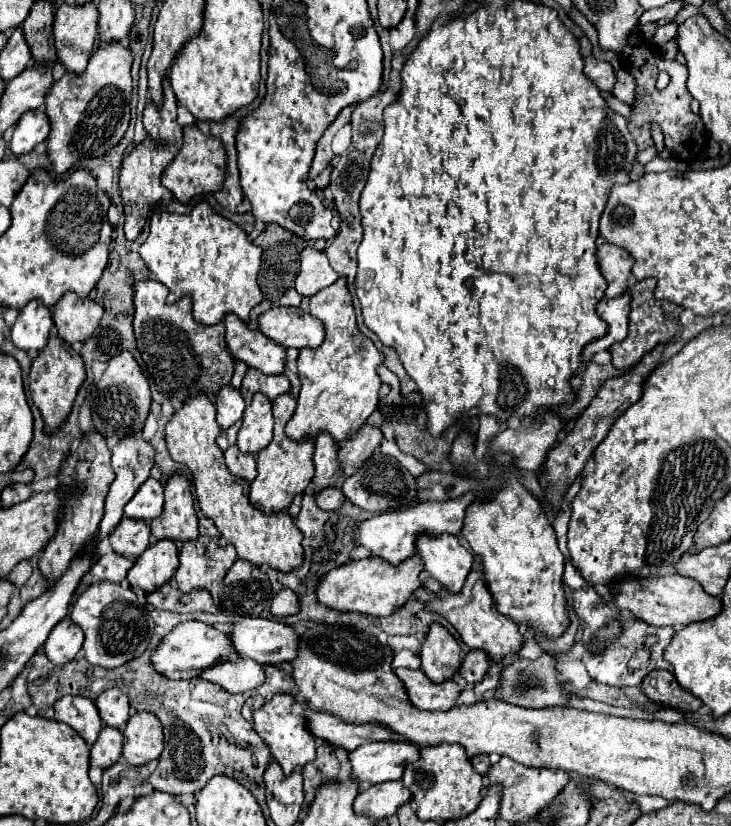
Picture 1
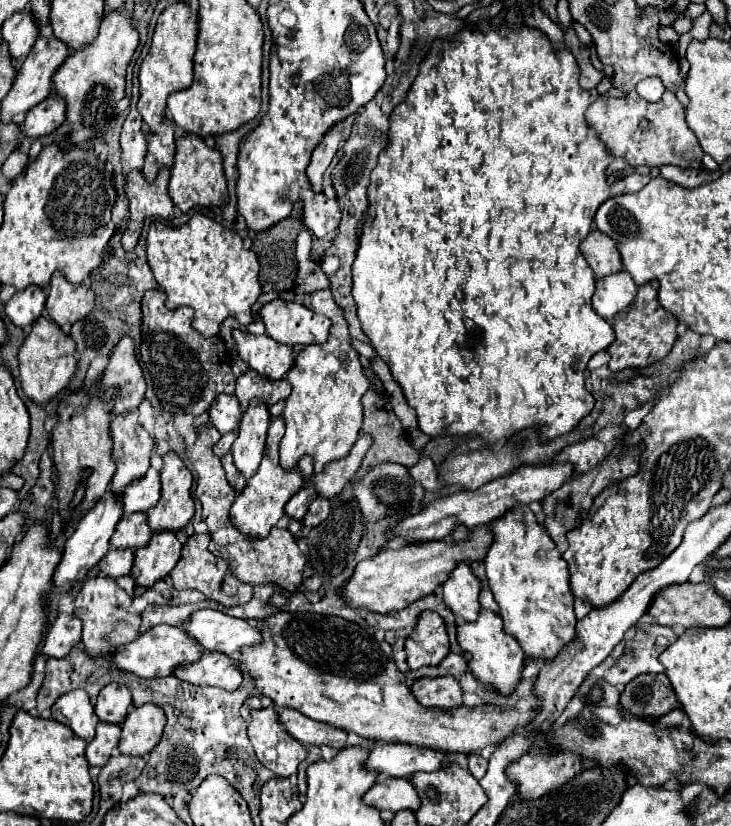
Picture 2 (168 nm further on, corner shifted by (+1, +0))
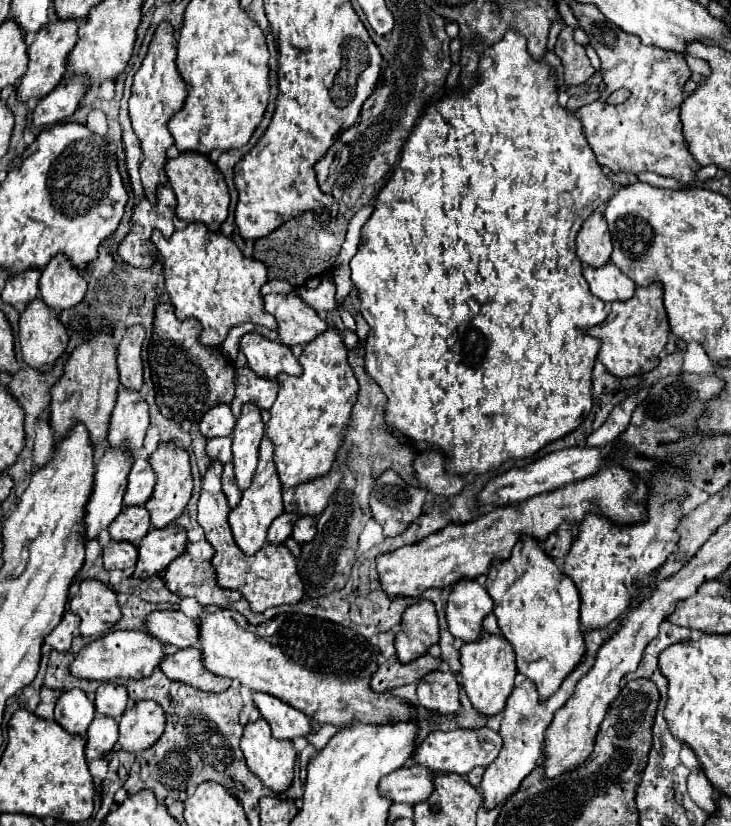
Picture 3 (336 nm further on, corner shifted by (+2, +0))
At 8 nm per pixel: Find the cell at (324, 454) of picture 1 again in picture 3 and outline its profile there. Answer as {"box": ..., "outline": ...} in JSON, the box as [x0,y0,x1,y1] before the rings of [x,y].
{"box":[268,512,300,544],"outline":[[[282,512],[278,516],[278,520],[274,520],[268,530],[268,542],[272,542],[272,544],[284,542],[292,534],[292,526],[298,518],[300,518],[298,512]]]}

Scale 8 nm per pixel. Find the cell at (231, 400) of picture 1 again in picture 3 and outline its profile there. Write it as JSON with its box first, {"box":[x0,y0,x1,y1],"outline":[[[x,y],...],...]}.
{"box":[200,404,236,438],"outline":[[[216,404],[206,412],[200,420],[200,432],[206,438],[216,438],[216,436],[230,436],[236,426],[236,418],[232,416],[230,404]]]}

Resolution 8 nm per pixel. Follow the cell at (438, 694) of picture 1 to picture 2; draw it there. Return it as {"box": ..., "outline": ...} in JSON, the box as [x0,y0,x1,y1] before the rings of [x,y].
{"box":[411,676,461,708],"outline":[[[453,676],[419,678],[411,684],[413,696],[427,708],[457,708],[461,706],[461,686]]]}

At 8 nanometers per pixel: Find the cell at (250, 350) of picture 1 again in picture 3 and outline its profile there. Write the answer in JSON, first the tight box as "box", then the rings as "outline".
{"box":[240,334,302,378],"outline":[[[244,334],[240,340],[240,350],[248,360],[248,366],[262,378],[276,378],[280,372],[292,376],[302,374],[302,366],[294,358],[292,350],[280,342],[268,340],[262,334]]]}

